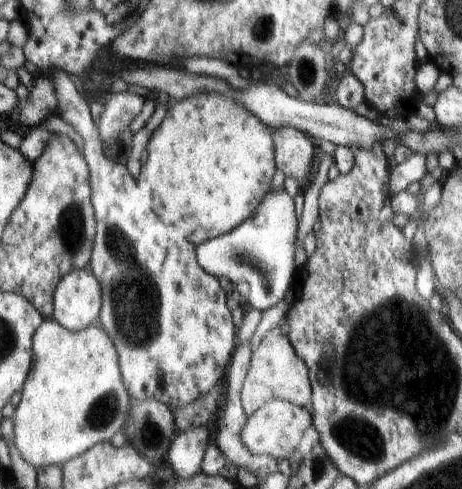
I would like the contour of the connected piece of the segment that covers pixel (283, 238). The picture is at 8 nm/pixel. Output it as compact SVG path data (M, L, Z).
M286 189L268 191L260 201L256 212L226 234L195 245L200 266L215 277L224 276L229 282L245 280L250 287L246 307L268 310L284 299L294 282L296 263L294 252L299 219L296 218L294 200Z

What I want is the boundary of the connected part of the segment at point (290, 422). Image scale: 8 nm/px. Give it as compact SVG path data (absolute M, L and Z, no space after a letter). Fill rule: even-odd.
M272 399L260 407L252 416L247 417L241 434L242 442L254 454L270 454L276 460L290 458L302 440L304 431L313 424L311 413L301 406L282 399Z

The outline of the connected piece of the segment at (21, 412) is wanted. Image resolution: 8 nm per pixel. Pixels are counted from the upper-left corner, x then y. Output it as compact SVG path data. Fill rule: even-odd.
M44 319L44 328L40 328L40 332L36 333L36 372L32 372L32 380L27 380L22 390L22 400L15 408L13 420L14 442L18 447L20 454L28 461L36 470L46 465L56 465L61 467L67 460L75 459L83 452L90 451L92 447L96 447L100 443L108 443L110 438L124 426L126 418L128 418L128 408L130 408L130 396L128 396L128 388L123 380L123 374L120 370L120 352L117 351L116 344L113 343L109 336L99 324L91 325L81 331L72 331L64 328L60 323L52 319Z

